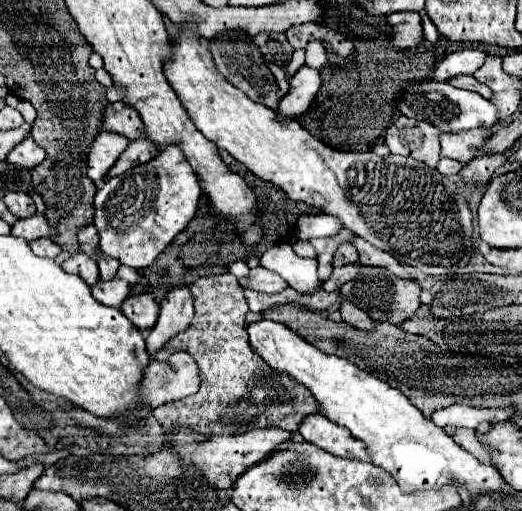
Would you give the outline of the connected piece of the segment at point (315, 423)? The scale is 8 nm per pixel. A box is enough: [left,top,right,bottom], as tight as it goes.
[299,414,371,460]

